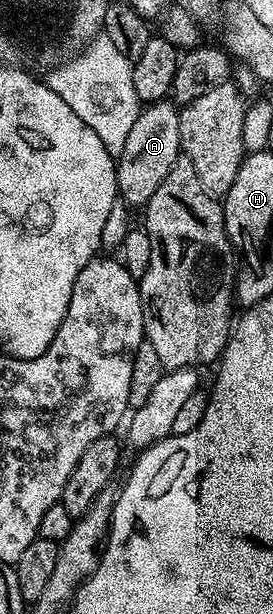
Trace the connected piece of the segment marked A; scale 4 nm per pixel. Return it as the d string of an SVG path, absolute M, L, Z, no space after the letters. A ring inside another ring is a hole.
M164 98L158 103L148 103L140 111L137 122L133 122L133 130L129 130L125 146L117 153L115 165L117 192L128 205L146 206L157 186L165 182L165 174L169 174L181 159L179 113L180 109L170 99Z

